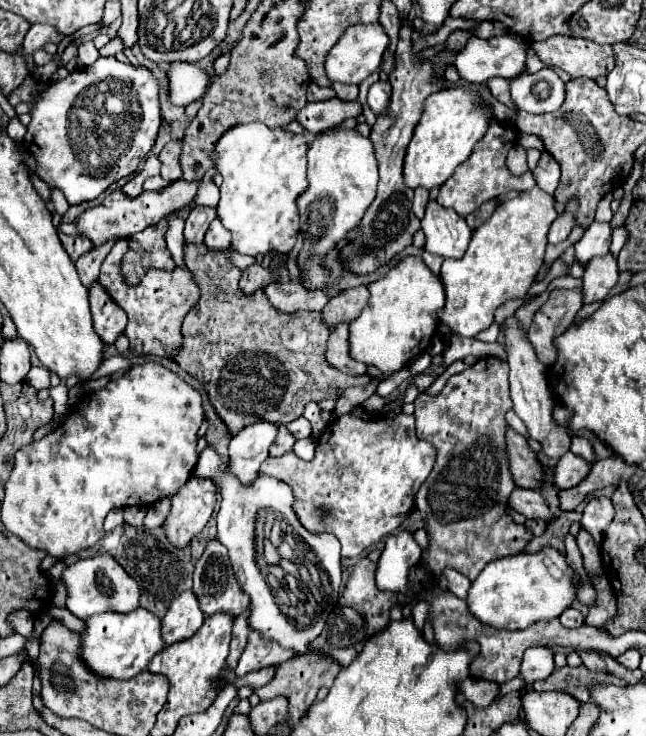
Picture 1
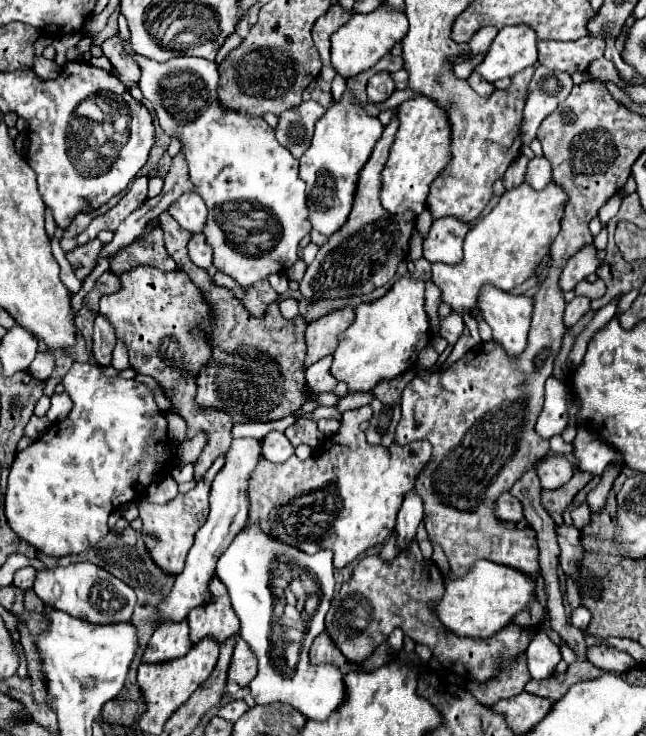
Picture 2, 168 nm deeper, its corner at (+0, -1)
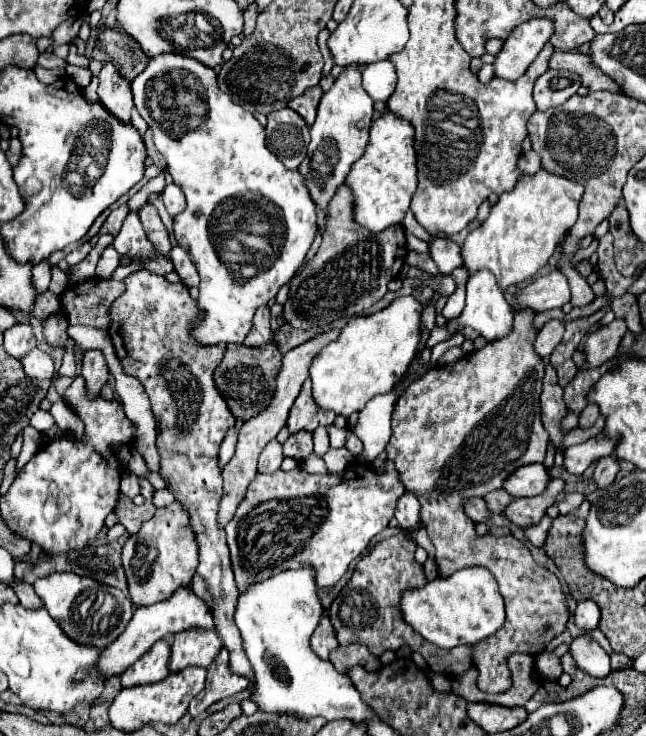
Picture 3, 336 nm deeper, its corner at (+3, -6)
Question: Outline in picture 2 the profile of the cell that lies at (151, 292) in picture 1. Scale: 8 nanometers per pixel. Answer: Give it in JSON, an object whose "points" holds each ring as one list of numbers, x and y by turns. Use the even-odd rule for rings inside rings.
{"points":[[138,266,124,272,120,280,120,292,100,298,100,314,110,320,116,338,126,344,130,366,138,374,152,376,164,388,176,414,186,420,186,440,192,440,198,432,206,434,206,446,194,462,194,480,200,482,212,462,230,448,234,426,234,420,228,414,218,414,218,410,202,410,194,402,196,376,212,358,210,342,202,336,196,336,194,328,200,326,210,330,214,326,210,306,202,298,200,288,182,270,162,272,152,266]]}

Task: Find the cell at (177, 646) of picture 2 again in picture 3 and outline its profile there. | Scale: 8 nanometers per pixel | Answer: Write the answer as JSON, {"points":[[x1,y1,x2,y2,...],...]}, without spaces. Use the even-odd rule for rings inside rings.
{"points":[[157,641,145,655,139,657,121,677,123,687,131,685,145,685,161,681,169,675,169,659,171,659,171,645,169,641]]}

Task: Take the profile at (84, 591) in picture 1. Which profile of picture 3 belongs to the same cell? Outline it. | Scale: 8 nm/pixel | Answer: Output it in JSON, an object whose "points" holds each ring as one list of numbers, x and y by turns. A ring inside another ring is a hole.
{"points":[[53,573,49,577,37,579,33,587,35,587,35,593,41,597,41,601,45,603,45,609,49,611,49,615,61,623,63,631,67,631,71,639,79,643,103,645,103,647,113,641,113,639,101,639,101,637,87,635,79,629,77,623,71,621,75,599,87,589,85,577,75,575,75,573]]}

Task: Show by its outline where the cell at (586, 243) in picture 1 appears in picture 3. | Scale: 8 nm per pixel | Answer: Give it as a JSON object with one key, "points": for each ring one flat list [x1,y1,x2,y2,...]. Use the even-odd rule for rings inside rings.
{"points":[[551,271,545,277,537,277,531,285,527,285,517,295,517,307,531,307,535,311,547,311,555,307,563,307,569,303,569,283,565,275,559,275,559,271]]}

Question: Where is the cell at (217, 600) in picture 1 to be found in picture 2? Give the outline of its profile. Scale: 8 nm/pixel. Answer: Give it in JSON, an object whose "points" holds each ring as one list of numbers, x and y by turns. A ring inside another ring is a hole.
{"points":[[214,578,210,582,210,592,212,592,212,600,206,606,194,608,188,614,192,644,198,644,202,638,214,638,218,644,222,644,228,638,236,636,240,630,238,618,226,594,226,586,218,578]]}

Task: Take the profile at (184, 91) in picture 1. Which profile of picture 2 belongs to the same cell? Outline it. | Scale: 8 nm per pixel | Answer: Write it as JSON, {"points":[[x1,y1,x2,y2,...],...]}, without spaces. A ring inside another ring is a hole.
{"points":[[130,44,124,46,134,54,136,64,142,70,138,88,144,98,150,100,154,116,160,128,182,144,182,154,188,162,190,180,196,186,196,194,202,196,208,208,208,222,204,226,206,242,214,250,214,266,228,274,242,290,254,286,254,282,266,280,270,274,284,274,298,260,298,244,310,234,312,226,308,220,306,206,306,184,298,178,298,160,276,142,274,130,264,122,264,118,252,118,250,114,238,114,230,110,220,110,218,102,218,66,216,62,204,58,178,56,166,62,148,60,138,56]]}

